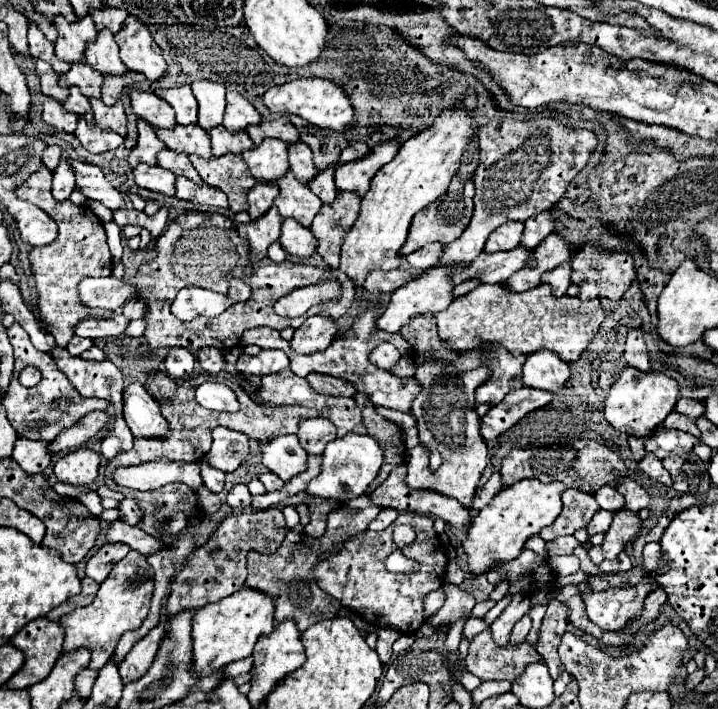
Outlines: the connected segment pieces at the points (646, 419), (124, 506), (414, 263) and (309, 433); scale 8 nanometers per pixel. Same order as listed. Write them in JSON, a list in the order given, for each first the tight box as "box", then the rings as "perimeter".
[{"box":[604,367,678,437],"perimeter":[[[626,367],[604,401],[604,419],[624,435],[650,437],[662,425],[666,415],[674,409],[676,399],[678,399],[678,383],[674,379],[658,371],[642,373],[638,369]]]},{"box":[120,499,142,525],"perimeter":[[[124,499],[120,501],[120,513],[124,515],[122,521],[126,523],[132,523],[132,525],[138,525],[142,521],[142,513],[140,513],[140,507],[134,499]]]},{"box":[406,245,442,269],"perimeter":[[[424,245],[424,249],[418,249],[416,253],[410,253],[406,257],[408,265],[414,267],[414,269],[428,269],[432,265],[436,265],[438,257],[440,257],[440,251],[442,251],[442,245]]]},{"box":[296,417,336,455],"perimeter":[[[312,417],[300,423],[300,429],[296,435],[300,439],[300,445],[308,453],[322,455],[324,447],[336,439],[336,427],[324,417]]]}]

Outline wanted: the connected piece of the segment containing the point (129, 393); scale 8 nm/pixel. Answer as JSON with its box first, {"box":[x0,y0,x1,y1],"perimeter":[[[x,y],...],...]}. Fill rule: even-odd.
{"box":[124,381,168,437],"perimeter":[[[138,381],[124,389],[124,419],[136,437],[166,437],[168,433],[168,423],[158,403],[148,397]]]}

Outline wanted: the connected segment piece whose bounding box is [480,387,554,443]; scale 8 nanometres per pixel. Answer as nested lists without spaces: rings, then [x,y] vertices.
[[[530,387],[514,389],[512,393],[508,393],[508,397],[500,405],[492,407],[484,415],[482,425],[480,425],[482,439],[486,443],[496,439],[498,435],[502,435],[510,427],[514,427],[526,413],[548,405],[552,401],[552,397],[554,397],[552,393],[540,391],[540,389],[530,389]]]

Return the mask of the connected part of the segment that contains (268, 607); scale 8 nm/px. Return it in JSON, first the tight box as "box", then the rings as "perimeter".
{"box":[190,587,274,693],"perimeter":[[[244,587],[230,597],[224,597],[218,603],[198,609],[196,617],[192,619],[192,669],[196,669],[196,673],[200,673],[200,681],[196,683],[196,689],[192,689],[190,693],[194,693],[194,691],[212,693],[212,689],[216,689],[220,685],[220,681],[224,681],[224,667],[238,659],[250,657],[256,641],[260,637],[264,637],[266,633],[272,633],[272,629],[274,629],[274,601],[272,601],[272,597],[268,597],[256,589]]]}

